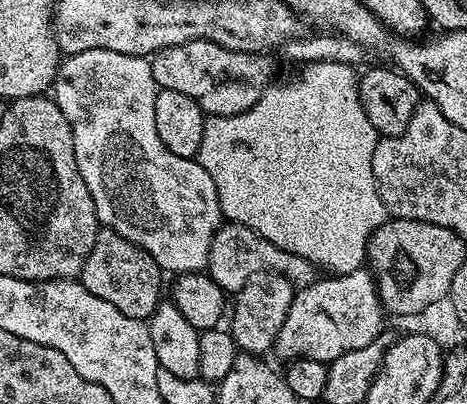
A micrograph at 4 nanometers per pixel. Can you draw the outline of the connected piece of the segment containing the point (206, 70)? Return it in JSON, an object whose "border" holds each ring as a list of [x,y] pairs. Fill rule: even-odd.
{"border":[[[201,39],[164,48],[153,54],[150,64],[152,77],[160,89],[186,94],[206,115],[234,116],[250,109],[272,83],[275,66],[269,57],[266,53],[227,50],[218,43]]]}

